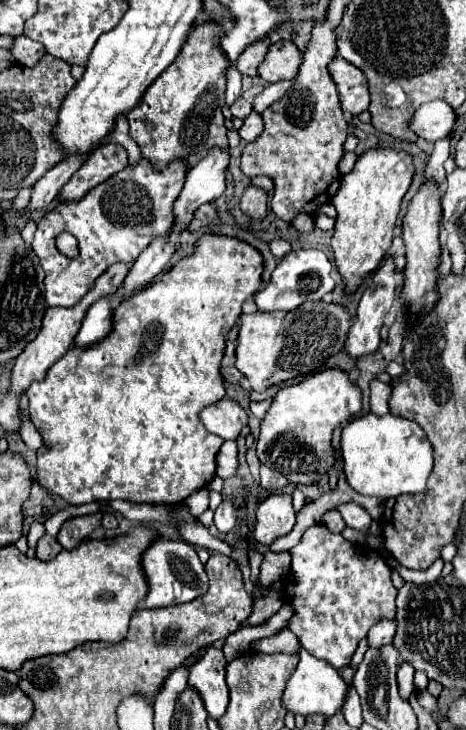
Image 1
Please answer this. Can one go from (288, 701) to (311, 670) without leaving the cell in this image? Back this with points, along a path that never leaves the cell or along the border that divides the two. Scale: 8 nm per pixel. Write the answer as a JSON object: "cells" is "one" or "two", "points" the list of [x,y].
{"cells":"one","points":[[296,698]]}

